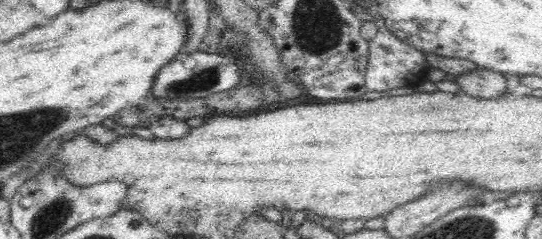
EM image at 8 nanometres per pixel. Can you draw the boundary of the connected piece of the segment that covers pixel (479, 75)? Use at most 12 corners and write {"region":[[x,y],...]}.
{"region":[[475,68],[456,76],[462,91],[478,99],[507,91],[499,71]]}

